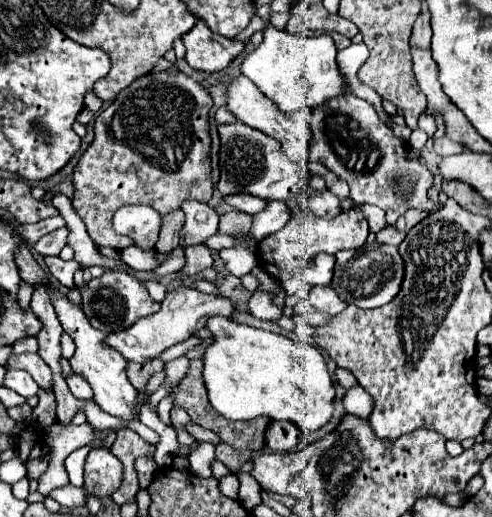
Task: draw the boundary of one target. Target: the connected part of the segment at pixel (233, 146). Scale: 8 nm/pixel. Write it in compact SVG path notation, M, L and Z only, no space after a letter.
M242 122L226 124L218 128L222 148L220 148L220 182L218 190L228 194L248 192L254 196L260 196L262 200L288 200L296 196L306 184L308 184L307 163L300 164L290 160L284 152L278 140L270 138L268 134L250 128Z

